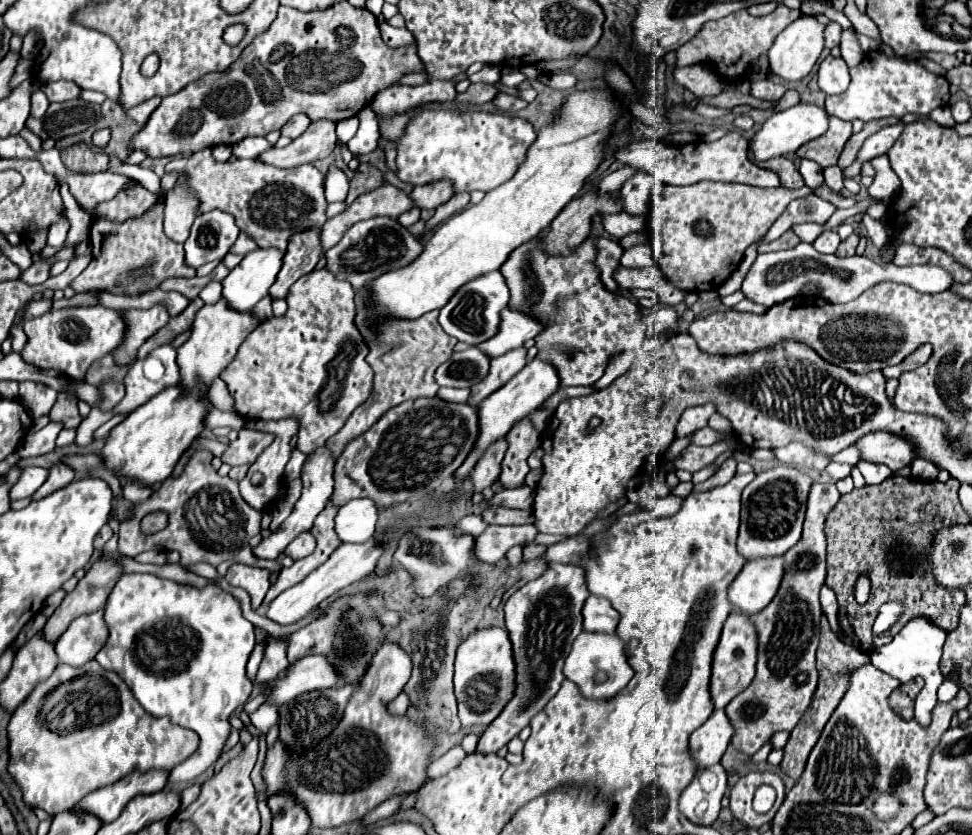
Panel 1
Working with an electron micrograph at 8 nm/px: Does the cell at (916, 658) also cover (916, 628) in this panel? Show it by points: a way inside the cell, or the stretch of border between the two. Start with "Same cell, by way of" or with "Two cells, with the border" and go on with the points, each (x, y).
Same cell, by way of (916, 643)

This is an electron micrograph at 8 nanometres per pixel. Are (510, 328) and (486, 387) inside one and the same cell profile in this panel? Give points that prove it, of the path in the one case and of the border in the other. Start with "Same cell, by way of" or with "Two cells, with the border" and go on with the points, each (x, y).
Two cells, with the border (490, 360), (523, 346)

